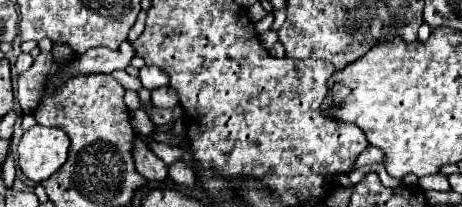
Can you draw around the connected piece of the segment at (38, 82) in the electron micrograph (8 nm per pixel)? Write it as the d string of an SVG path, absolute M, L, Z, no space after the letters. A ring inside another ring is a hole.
M49 38L39 41L38 47L41 50L39 57L35 59L33 67L19 77L17 99L19 99L19 105L25 115L35 109L35 105L39 103L39 97L45 91L45 77L51 69L51 57L53 57L52 45L53 42Z

